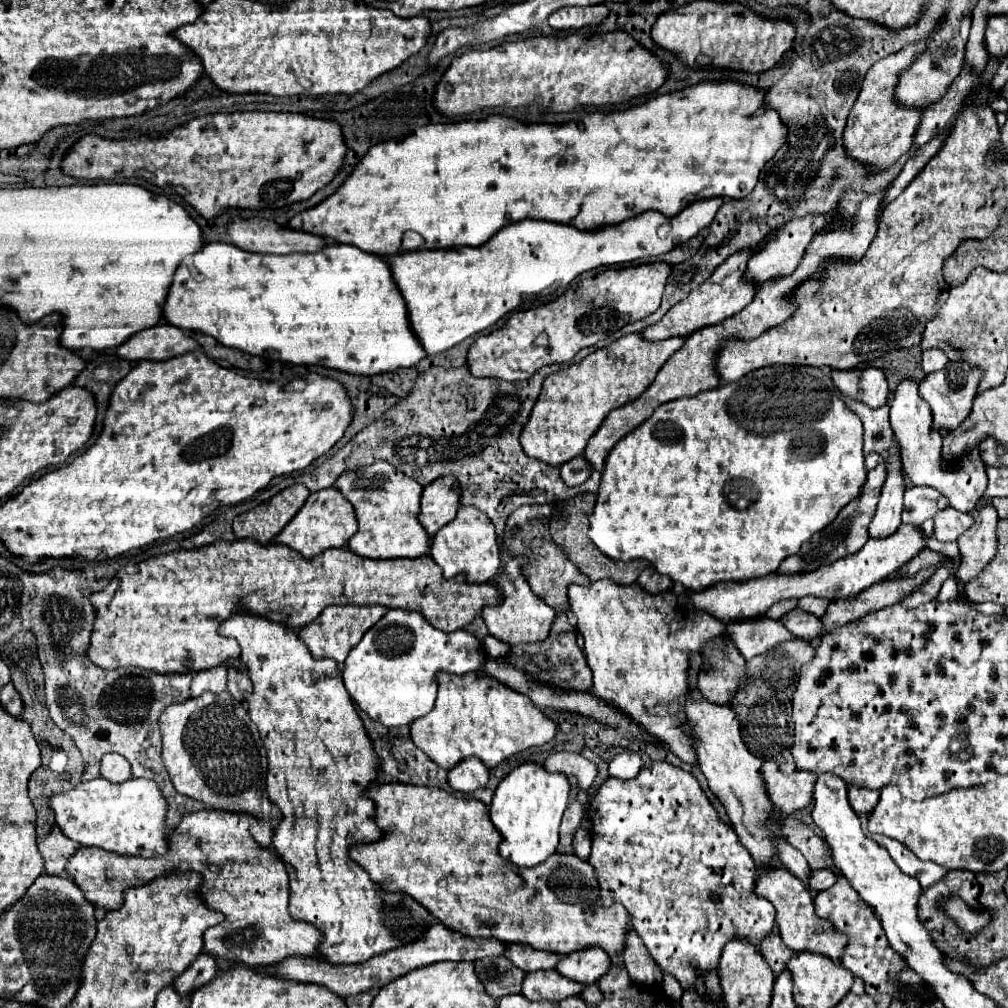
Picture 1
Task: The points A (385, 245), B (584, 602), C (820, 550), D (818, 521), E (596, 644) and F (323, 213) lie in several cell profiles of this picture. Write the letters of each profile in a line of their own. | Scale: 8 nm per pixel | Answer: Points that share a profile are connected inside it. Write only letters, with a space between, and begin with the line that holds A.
A F
B E
C
D

